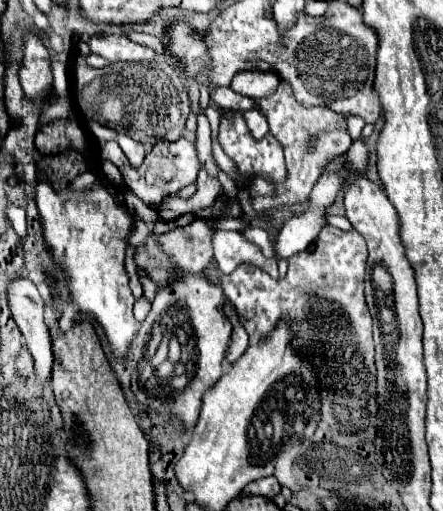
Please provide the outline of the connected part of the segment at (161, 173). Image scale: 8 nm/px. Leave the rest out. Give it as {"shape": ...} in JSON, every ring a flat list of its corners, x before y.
{"shape":[[179,139,175,143,167,143,167,141,159,141,145,157,143,165,139,169,133,169,129,165,129,161,125,159,123,151,119,149,117,143,109,141,109,143,103,143,99,147,99,157,101,161,111,161,123,175,127,187,141,199,145,201,147,205,157,205,161,201,165,201,167,197,175,197,185,185,191,185,195,183,197,179,197,173,201,169,199,165,199,159,197,159,197,151,195,151,195,145,187,139]]}

